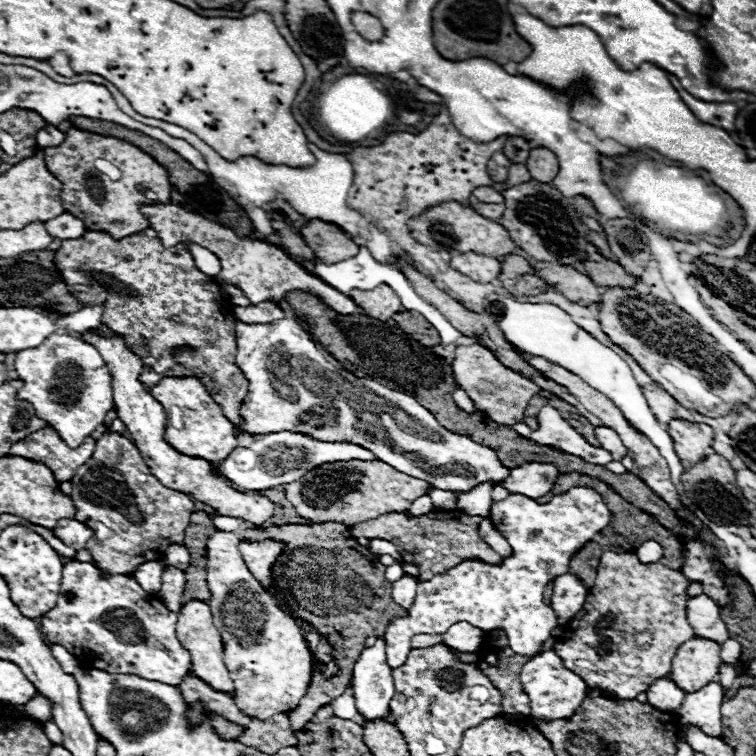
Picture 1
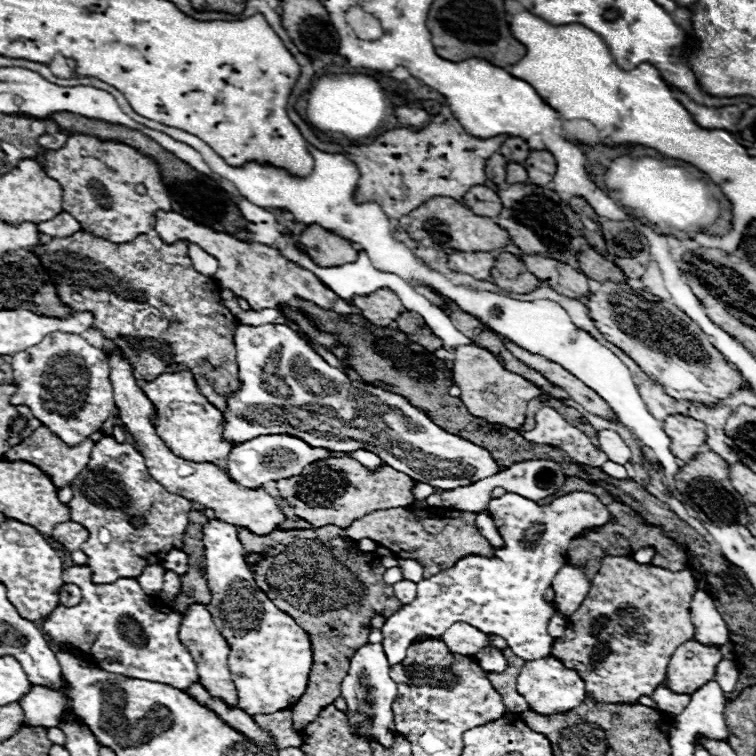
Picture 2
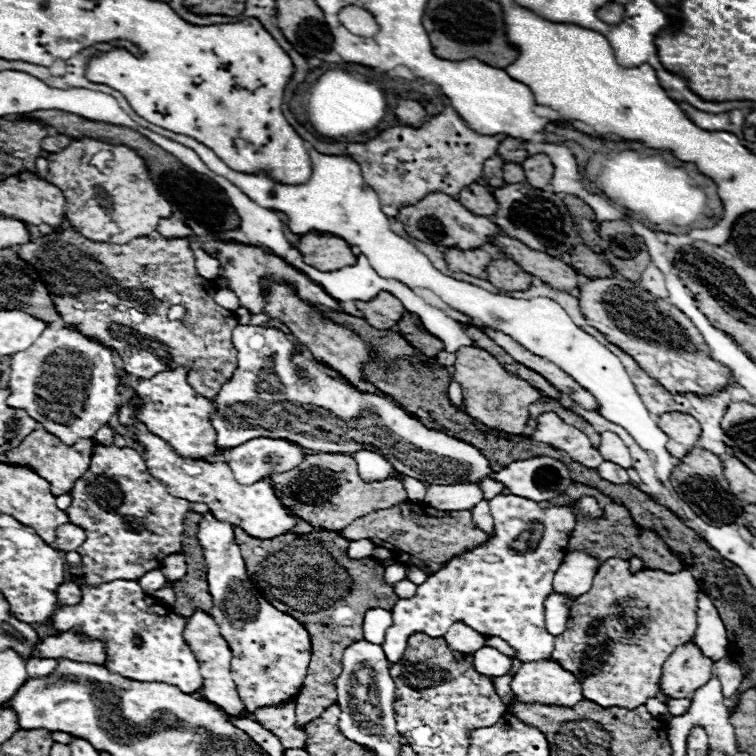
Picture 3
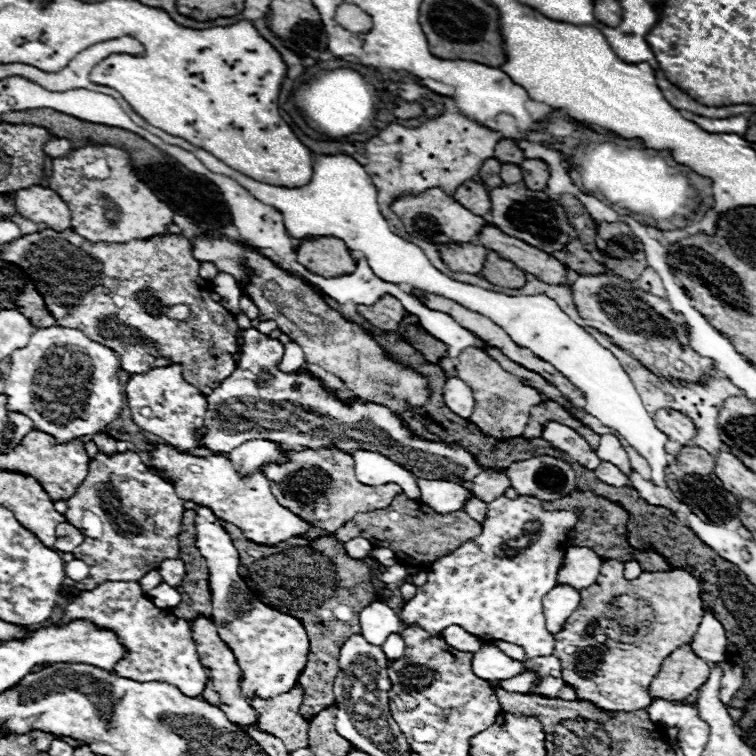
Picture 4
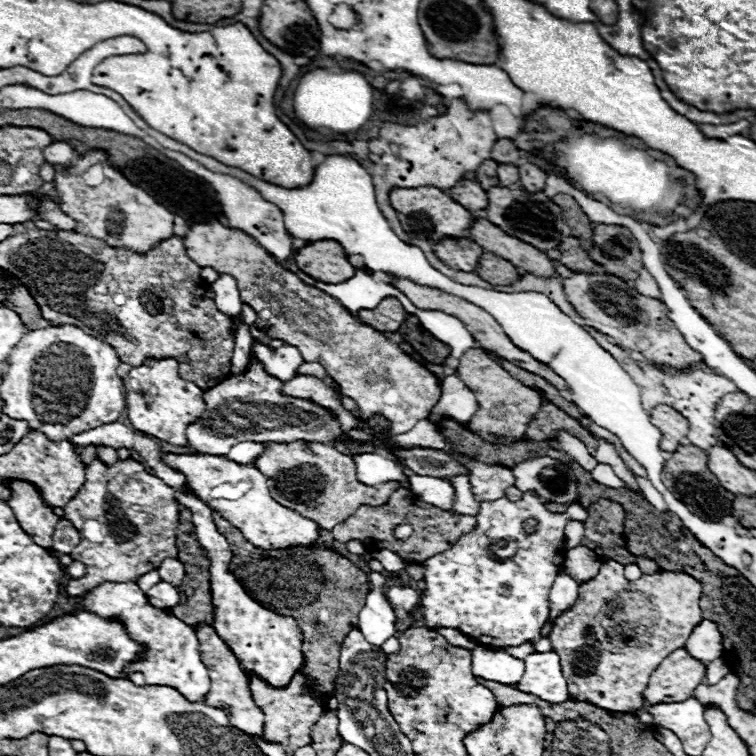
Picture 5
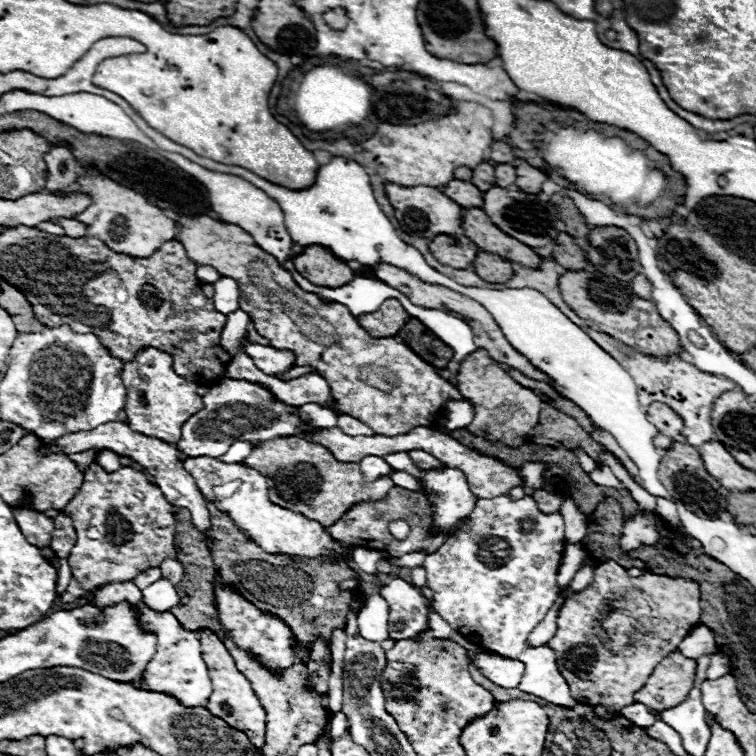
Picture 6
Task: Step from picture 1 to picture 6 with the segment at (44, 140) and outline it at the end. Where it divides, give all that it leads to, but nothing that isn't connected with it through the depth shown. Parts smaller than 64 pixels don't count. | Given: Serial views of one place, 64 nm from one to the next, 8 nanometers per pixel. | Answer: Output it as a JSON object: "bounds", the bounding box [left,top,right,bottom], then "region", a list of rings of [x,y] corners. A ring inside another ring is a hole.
{"bounds":[44,146,80,192],"region":[[[52,146],[48,150],[48,154],[44,154],[44,162],[50,172],[50,176],[46,180],[46,188],[50,192],[64,192],[76,182],[80,164],[76,162],[76,158],[72,156],[72,152],[68,148]]]}

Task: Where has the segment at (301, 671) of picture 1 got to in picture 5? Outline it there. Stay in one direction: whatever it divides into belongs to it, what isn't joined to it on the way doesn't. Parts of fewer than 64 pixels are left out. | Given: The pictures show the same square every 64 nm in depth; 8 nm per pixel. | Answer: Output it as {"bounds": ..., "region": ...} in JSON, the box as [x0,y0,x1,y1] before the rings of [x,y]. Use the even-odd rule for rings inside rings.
{"bounds":[70,422,304,688],"region":[[[112,422],[108,426],[100,426],[96,430],[90,430],[84,434],[76,434],[70,438],[70,442],[74,446],[104,444],[104,446],[112,446],[112,448],[120,448],[120,446],[134,448],[148,462],[150,472],[154,476],[158,476],[162,482],[166,482],[170,488],[174,488],[176,500],[192,512],[192,524],[194,524],[194,530],[198,534],[198,542],[204,550],[204,556],[210,560],[210,586],[212,586],[216,634],[220,634],[220,638],[230,646],[230,650],[234,650],[236,658],[244,664],[244,668],[250,674],[256,674],[258,678],[262,678],[266,684],[270,684],[274,688],[288,686],[292,676],[304,664],[304,654],[302,654],[304,636],[302,636],[296,620],[290,616],[280,616],[280,614],[260,606],[254,598],[250,598],[250,594],[244,590],[244,586],[234,578],[234,574],[230,572],[230,562],[232,562],[234,554],[230,550],[228,540],[224,538],[224,534],[218,532],[218,528],[214,524],[212,508],[208,504],[204,504],[202,500],[198,500],[192,492],[186,492],[186,488],[184,488],[186,478],[160,460],[160,454],[162,454],[160,444],[156,444],[154,440],[150,440],[146,436],[134,434],[126,424],[120,424],[120,422]]]}

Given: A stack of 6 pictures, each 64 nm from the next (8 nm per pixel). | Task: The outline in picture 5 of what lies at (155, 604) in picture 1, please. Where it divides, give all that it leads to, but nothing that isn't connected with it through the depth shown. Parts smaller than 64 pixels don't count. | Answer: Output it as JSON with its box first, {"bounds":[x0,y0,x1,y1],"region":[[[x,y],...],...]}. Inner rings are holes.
{"bounds":[74,582,210,702],"region":[[[104,582],[96,590],[90,590],[82,598],[82,602],[76,604],[74,610],[86,610],[100,618],[118,618],[120,622],[124,622],[124,628],[128,630],[130,638],[146,646],[146,658],[128,662],[128,666],[124,668],[126,678],[136,672],[142,672],[146,684],[172,686],[190,702],[204,702],[204,696],[210,690],[210,678],[208,668],[200,660],[200,644],[194,628],[178,620],[172,612],[154,608],[136,582]]]}

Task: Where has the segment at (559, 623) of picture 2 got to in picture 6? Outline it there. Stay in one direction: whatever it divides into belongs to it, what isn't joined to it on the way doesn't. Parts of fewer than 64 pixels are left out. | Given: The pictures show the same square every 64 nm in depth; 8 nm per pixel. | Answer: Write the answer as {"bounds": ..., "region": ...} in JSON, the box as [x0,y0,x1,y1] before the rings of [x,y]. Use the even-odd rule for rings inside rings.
{"bounds":[556,544,582,592],"region":[[[566,544],[564,554],[562,554],[562,564],[558,570],[558,578],[556,578],[560,592],[572,582],[580,562],[582,562],[582,544]]]}

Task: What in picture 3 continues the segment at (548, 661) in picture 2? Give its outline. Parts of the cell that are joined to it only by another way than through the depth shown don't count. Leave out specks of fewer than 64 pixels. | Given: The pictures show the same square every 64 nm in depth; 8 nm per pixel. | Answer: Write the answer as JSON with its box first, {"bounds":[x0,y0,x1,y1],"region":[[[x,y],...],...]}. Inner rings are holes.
{"bounds":[510,660,584,706],"region":[[[554,660],[524,662],[510,688],[524,702],[536,704],[574,706],[584,700],[580,682]]]}

